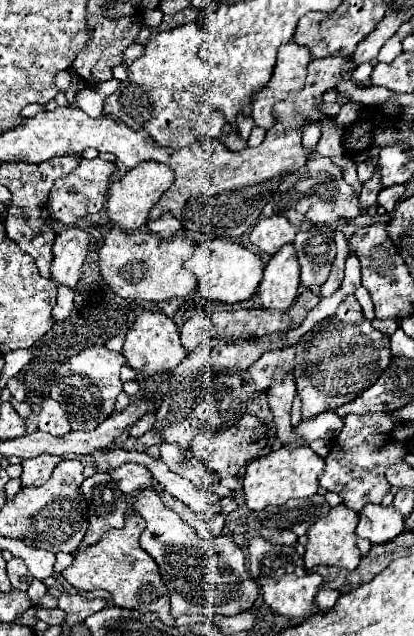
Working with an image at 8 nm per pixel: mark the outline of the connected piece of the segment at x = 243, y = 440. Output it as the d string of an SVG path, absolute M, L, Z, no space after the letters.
M242 415L236 425L228 427L228 429L198 433L190 441L190 451L194 453L194 457L198 461L202 461L208 469L216 471L220 477L236 475L240 471L240 467L244 467L252 459L256 459L262 453L262 449L266 449L266 447L268 447L268 437L266 437L262 421L256 415Z

